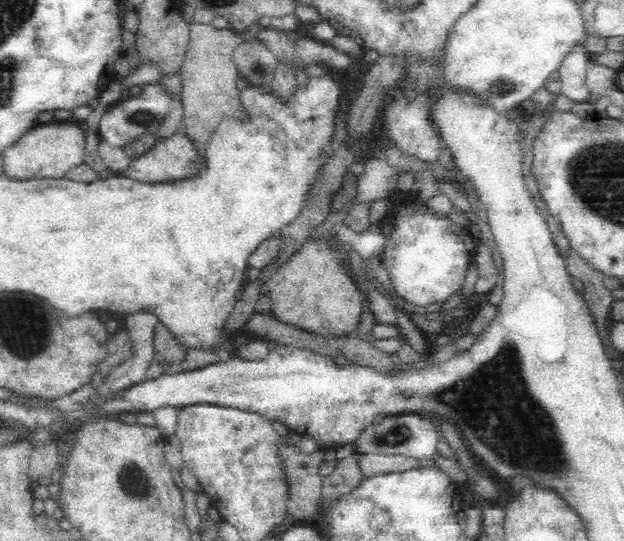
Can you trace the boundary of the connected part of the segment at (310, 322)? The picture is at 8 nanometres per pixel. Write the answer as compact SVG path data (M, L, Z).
M332 232L329 235L307 238L295 253L275 267L275 270L269 275L267 295L273 303L271 313L282 321L288 321L298 327L324 335L345 335L345 333L356 332L363 314L365 294L359 280L355 278L355 269L351 261L353 261L351 251L343 241L332 235Z

